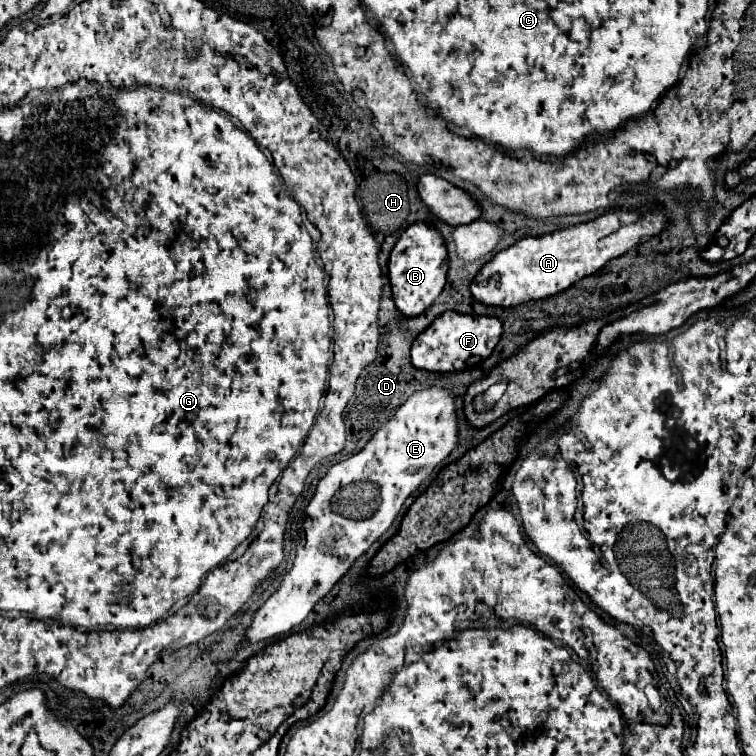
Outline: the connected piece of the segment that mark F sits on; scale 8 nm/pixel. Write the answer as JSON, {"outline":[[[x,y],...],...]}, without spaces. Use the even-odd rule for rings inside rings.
{"outline":[[[445,312],[435,322],[419,334],[413,342],[411,358],[413,366],[419,370],[433,370],[433,372],[451,372],[463,370],[471,364],[479,364],[481,360],[489,358],[495,350],[503,332],[503,324],[495,316],[477,316],[477,314],[459,314],[459,312]]]}

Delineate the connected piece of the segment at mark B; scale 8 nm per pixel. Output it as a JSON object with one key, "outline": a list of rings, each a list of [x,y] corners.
{"outline":[[[413,222],[395,244],[391,258],[389,258],[389,278],[393,288],[393,300],[405,316],[419,316],[425,312],[433,300],[441,294],[445,282],[447,282],[447,248],[445,240],[439,234],[437,228],[433,228],[429,222]]]}

